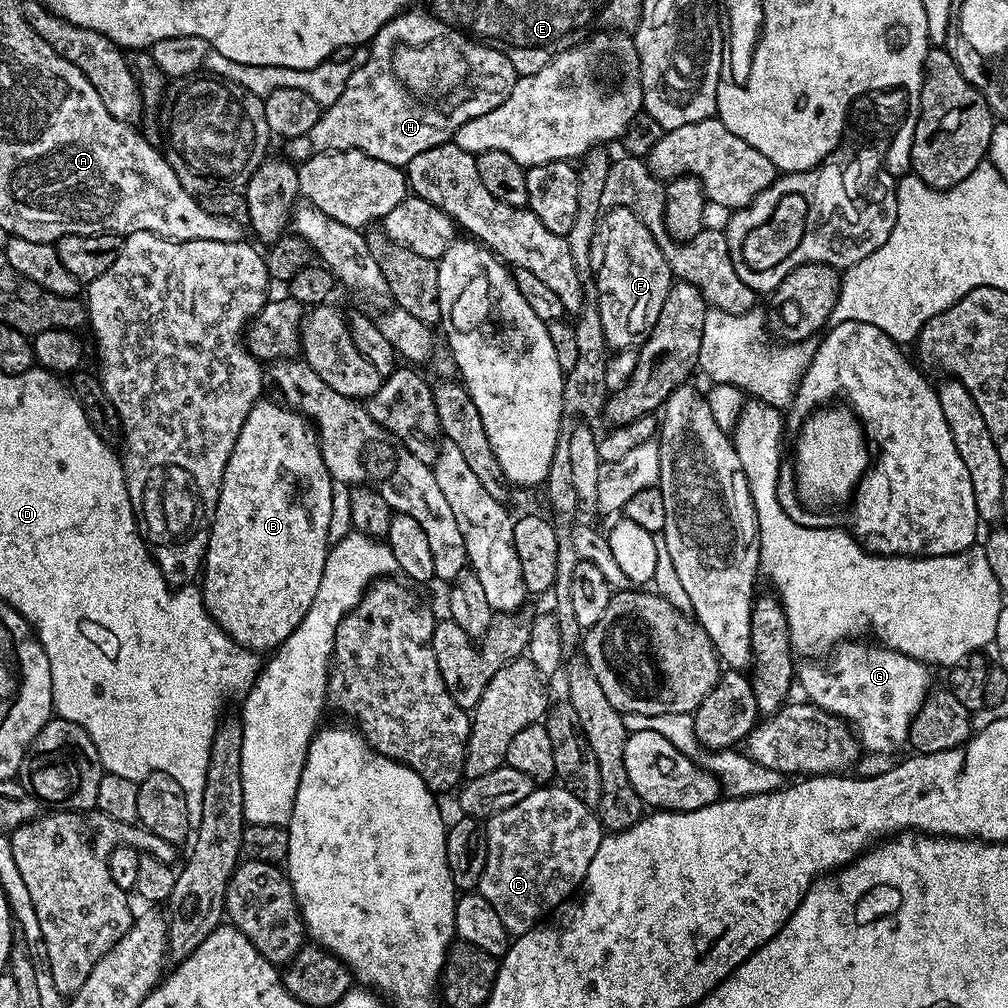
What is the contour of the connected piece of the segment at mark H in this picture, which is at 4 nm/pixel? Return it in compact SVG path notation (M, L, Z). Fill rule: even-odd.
M401 11L400 15L395 16L390 22L386 22L386 26L382 26L382 30L378 30L376 37L370 41L370 60L365 65L358 66L350 75L350 80L346 82L346 90L343 91L342 96L333 105L325 107L321 111L318 122L314 122L314 126L308 131L307 136L299 136L287 141L288 153L286 156L289 161L303 162L317 152L345 152L353 148L359 152L370 154L370 158L378 158L387 164L407 166L410 158L414 158L414 154L422 154L422 150L430 150L439 144L449 143L455 137L457 130L466 126L466 122L470 122L474 118L482 118L482 114L490 114L490 110L494 110L507 98L518 77L510 58L506 58L506 54L501 52L499 47L477 42L471 35L463 36L458 30L459 27L444 23L431 11L428 11L429 13L416 11Z

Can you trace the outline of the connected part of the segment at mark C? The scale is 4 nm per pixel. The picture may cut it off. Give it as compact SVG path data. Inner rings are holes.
M552 786L534 788L522 802L488 817L486 821L488 857L478 891L490 906L494 906L494 914L502 918L502 926L506 926L512 938L536 927L579 889L604 837L599 815L593 809L578 802L578 798L563 786L548 787Z

